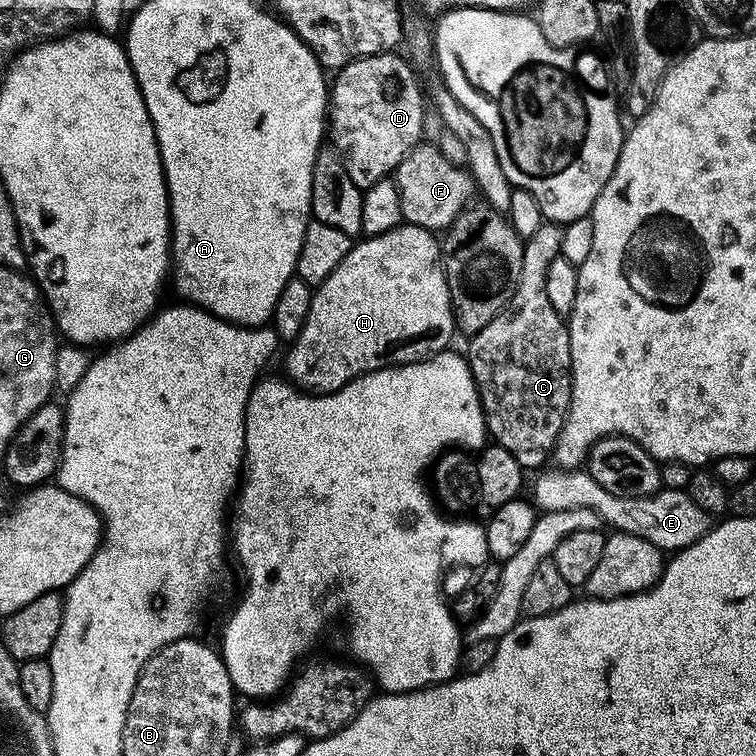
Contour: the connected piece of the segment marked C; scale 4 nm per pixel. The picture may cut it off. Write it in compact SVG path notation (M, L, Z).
M546 222L526 238L531 246L525 247L522 254L522 274L518 274L518 286L510 302L496 315L494 322L490 322L490 326L482 326L482 330L478 330L467 341L466 359L472 368L472 377L480 395L488 436L497 445L508 450L524 470L540 470L545 467L544 463L549 463L572 401L570 334L565 317L554 310L553 303L546 294L547 268L556 256L561 255L564 230L563 224Z

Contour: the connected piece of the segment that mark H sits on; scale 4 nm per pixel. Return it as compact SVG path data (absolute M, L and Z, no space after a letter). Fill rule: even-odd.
M401 222L397 228L392 228L389 232L383 232L377 236L370 236L353 243L350 254L338 262L338 270L326 278L312 294L310 310L302 330L291 341L288 352L288 373L287 379L295 384L297 388L309 394L323 394L325 392L337 392L342 386L346 386L354 378L365 376L367 372L377 372L380 368L395 368L401 364L413 364L415 360L427 360L436 352L445 351L452 340L452 332L457 331L456 318L452 310L452 299L448 293L448 283L444 277L444 265L442 263L442 244L433 233L427 228L419 228L407 222Z

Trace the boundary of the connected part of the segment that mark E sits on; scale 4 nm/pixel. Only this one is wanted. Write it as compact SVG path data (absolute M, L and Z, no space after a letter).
M561 469L548 471L539 473L537 475L539 477L534 484L532 502L537 509L544 512L557 512L558 510L589 508L599 514L605 525L609 524L609 529L634 534L638 538L646 538L646 542L654 542L654 546L658 546L668 554L675 554L681 548L689 548L694 542L701 540L714 524L713 517L709 516L706 510L702 510L702 506L695 504L688 496L687 491L680 488L670 489L665 487L648 497L618 497L616 494L610 494L608 490L604 490L586 470Z

